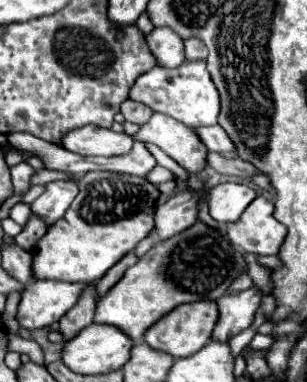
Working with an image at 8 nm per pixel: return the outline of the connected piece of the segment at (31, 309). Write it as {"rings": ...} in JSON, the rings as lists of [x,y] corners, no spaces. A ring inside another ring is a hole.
{"rings":[[[34,281],[22,293],[16,321],[24,329],[50,327],[78,301],[82,289],[84,285],[64,285],[64,281]]]}

